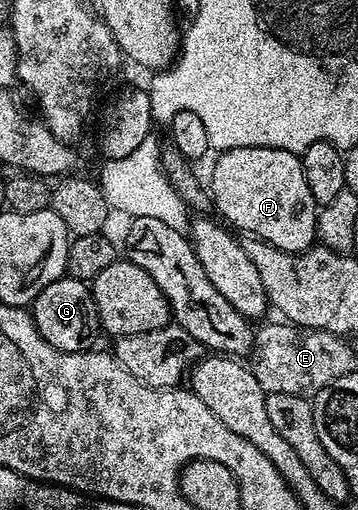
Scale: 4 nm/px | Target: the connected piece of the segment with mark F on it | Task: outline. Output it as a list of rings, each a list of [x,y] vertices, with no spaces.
[[[228,148],[216,156],[219,157],[211,168],[209,196],[213,201],[213,208],[220,212],[218,215],[232,229],[240,228],[240,233],[261,238],[286,252],[306,252],[316,243],[315,224],[319,221],[319,213],[309,190],[309,182],[305,182],[302,159],[296,153],[280,148]]]

